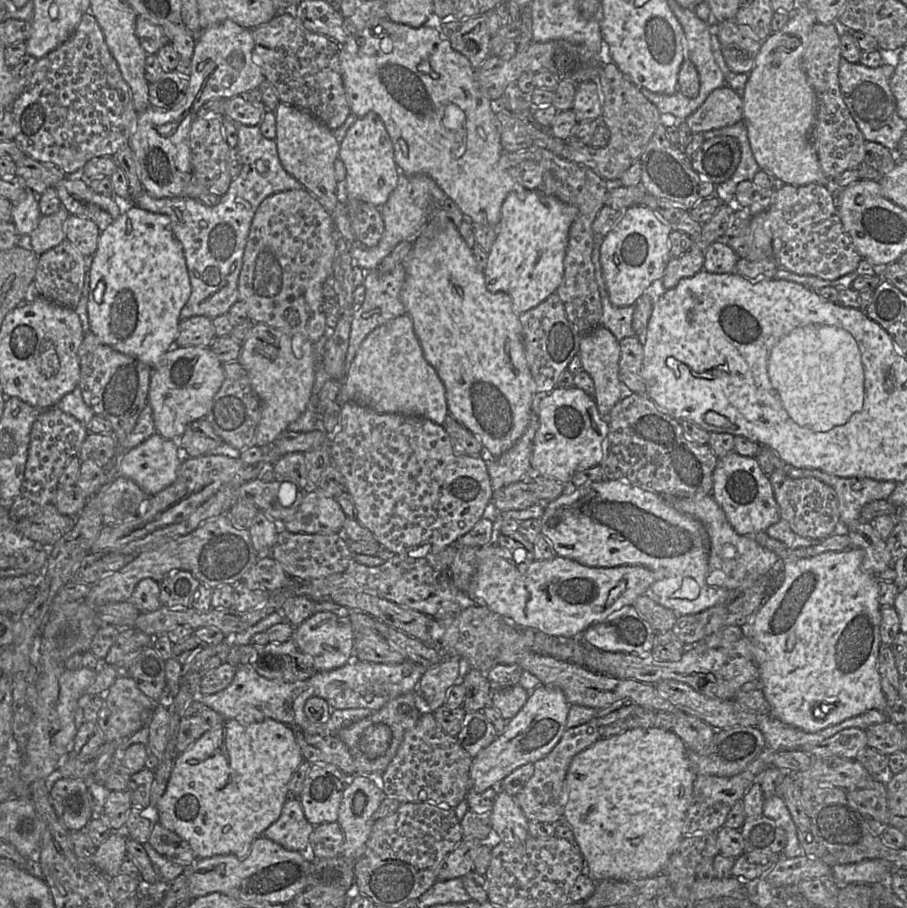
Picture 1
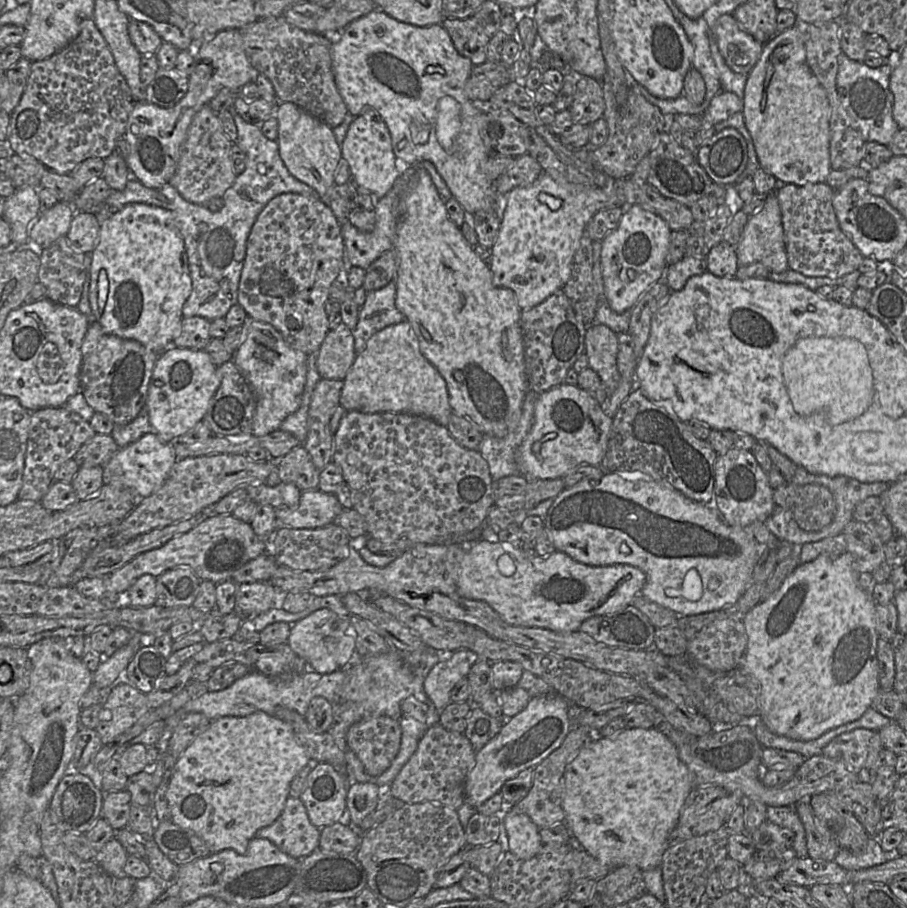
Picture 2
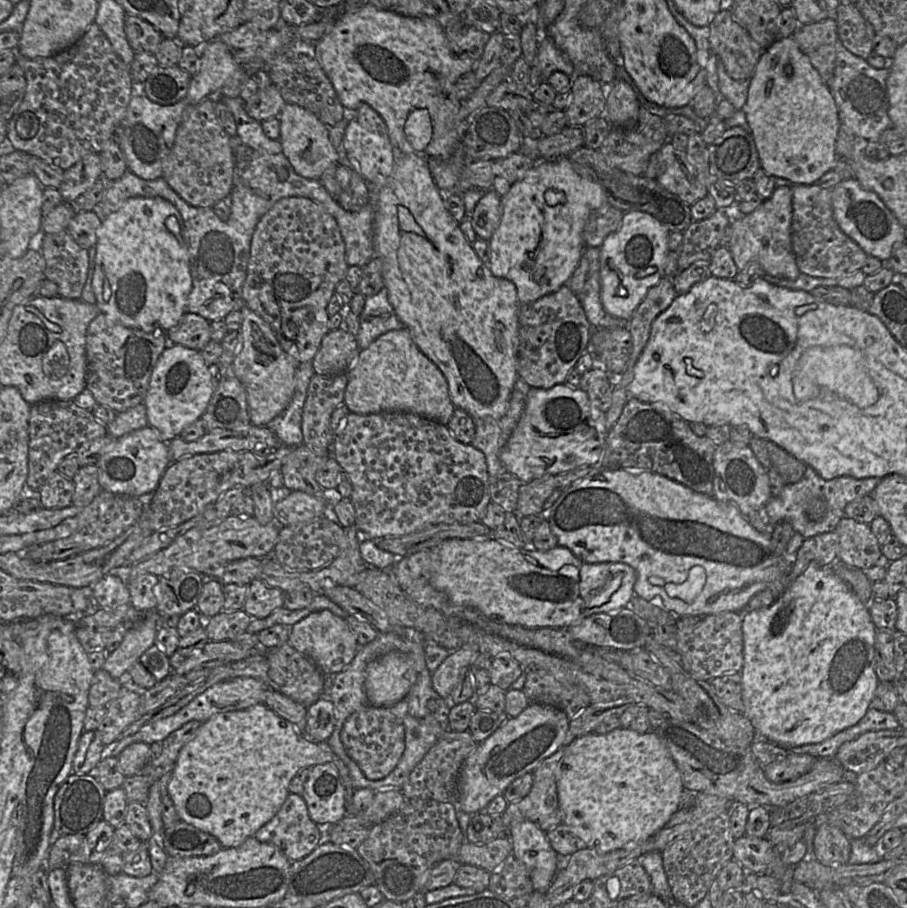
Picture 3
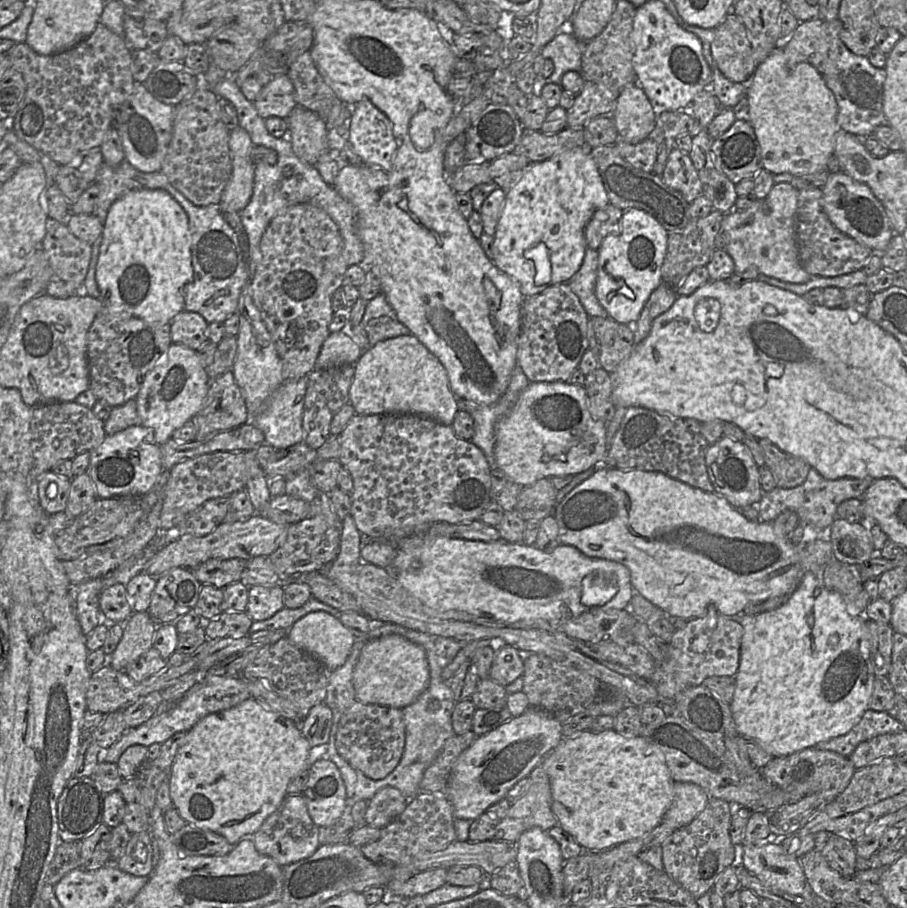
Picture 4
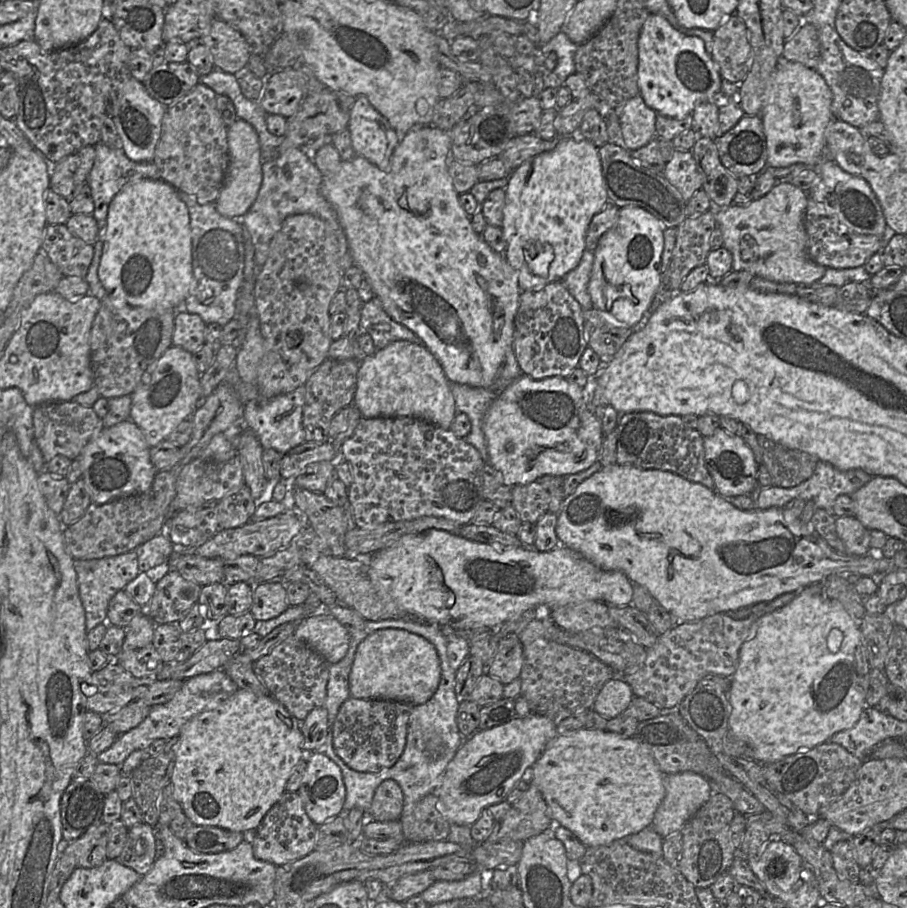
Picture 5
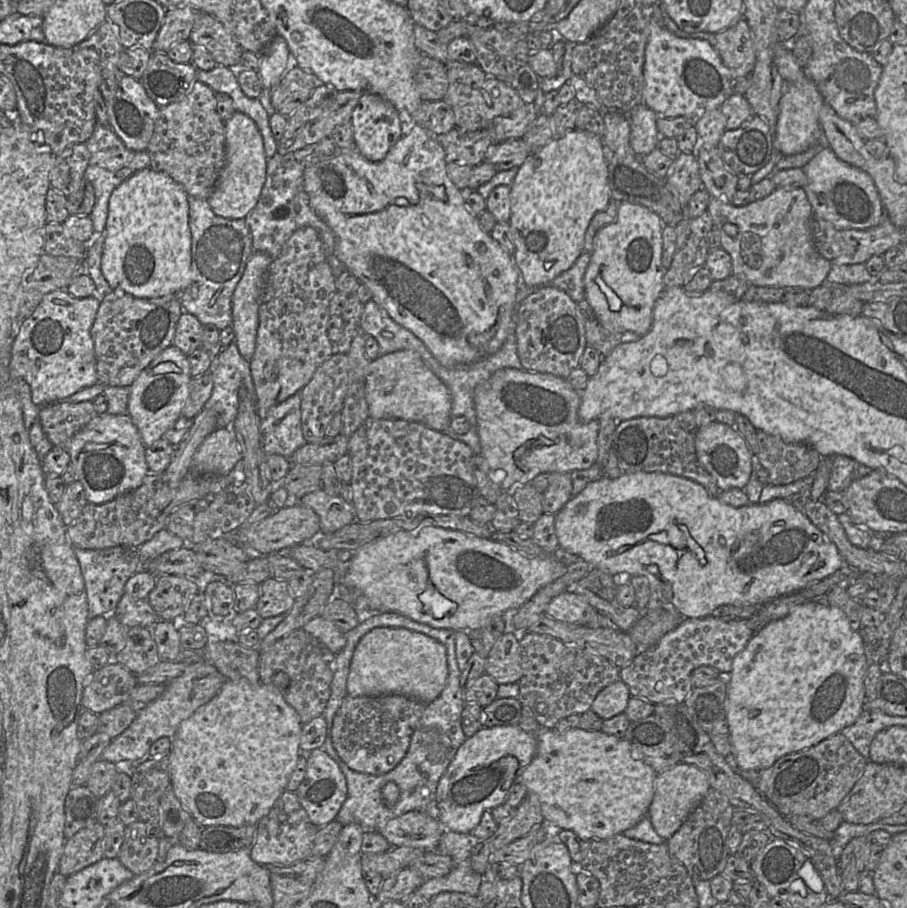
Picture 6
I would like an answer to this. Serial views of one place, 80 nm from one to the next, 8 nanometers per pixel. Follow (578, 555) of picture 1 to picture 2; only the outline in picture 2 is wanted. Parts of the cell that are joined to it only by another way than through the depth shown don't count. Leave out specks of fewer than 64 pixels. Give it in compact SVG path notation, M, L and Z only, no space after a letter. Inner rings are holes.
M603 473L599 478L584 478L565 488L544 517L547 530L557 551L588 566L627 564L646 574L641 595L674 611L678 616L691 616L719 610L734 604L749 586L754 568L765 553L749 528L729 525L713 502L696 502L669 485L649 478L630 479ZM718 578L719 586L709 589L710 579Z

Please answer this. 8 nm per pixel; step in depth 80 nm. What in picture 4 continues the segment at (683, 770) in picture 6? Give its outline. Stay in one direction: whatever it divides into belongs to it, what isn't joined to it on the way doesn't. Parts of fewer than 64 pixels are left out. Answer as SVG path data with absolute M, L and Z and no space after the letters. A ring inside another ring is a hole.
M675 782L673 788L673 802L661 823L675 831L689 824L704 810L709 796L700 786L690 782Z

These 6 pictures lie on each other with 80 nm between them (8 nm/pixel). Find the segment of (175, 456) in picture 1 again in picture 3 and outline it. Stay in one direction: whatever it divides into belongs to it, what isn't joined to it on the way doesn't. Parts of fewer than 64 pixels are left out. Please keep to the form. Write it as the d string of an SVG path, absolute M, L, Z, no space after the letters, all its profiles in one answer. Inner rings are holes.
M146 426L120 438L112 438L103 449L96 466L102 490L115 495L142 497L154 492L170 463L167 443L160 439L154 428Z

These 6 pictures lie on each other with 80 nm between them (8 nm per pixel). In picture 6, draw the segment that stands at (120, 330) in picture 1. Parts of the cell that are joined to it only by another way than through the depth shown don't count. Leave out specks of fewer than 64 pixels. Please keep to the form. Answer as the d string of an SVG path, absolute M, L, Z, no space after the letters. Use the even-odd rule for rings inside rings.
M141 169L117 186L109 199L101 271L112 290L121 289L137 298L180 295L191 282L191 230L188 194L167 173Z

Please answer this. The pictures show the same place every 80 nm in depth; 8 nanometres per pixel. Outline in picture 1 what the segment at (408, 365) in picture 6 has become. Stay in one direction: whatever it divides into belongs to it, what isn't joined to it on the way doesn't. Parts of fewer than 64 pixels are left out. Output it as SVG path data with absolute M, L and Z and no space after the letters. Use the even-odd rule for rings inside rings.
M404 314L375 328L361 343L345 377L336 401L340 404L355 402L378 413L396 413L424 417L443 425L448 415L445 387L435 369L426 361L413 322Z

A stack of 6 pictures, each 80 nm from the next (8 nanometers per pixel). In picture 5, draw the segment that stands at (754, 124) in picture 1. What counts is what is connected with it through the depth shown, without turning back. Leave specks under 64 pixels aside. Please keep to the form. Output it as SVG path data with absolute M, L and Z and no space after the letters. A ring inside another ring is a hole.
M781 56L767 85L767 100L760 118L767 146L767 166L788 167L801 163L807 167L821 164L826 146L825 130L832 121L833 94L824 78L815 70Z

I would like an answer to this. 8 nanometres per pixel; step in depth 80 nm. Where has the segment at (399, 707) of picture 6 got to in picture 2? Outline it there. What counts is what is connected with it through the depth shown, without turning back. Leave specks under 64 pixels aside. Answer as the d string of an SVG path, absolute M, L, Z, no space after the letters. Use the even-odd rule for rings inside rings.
M378 716L354 723L347 731L346 742L366 773L379 776L397 756L401 736L398 721L389 716Z

